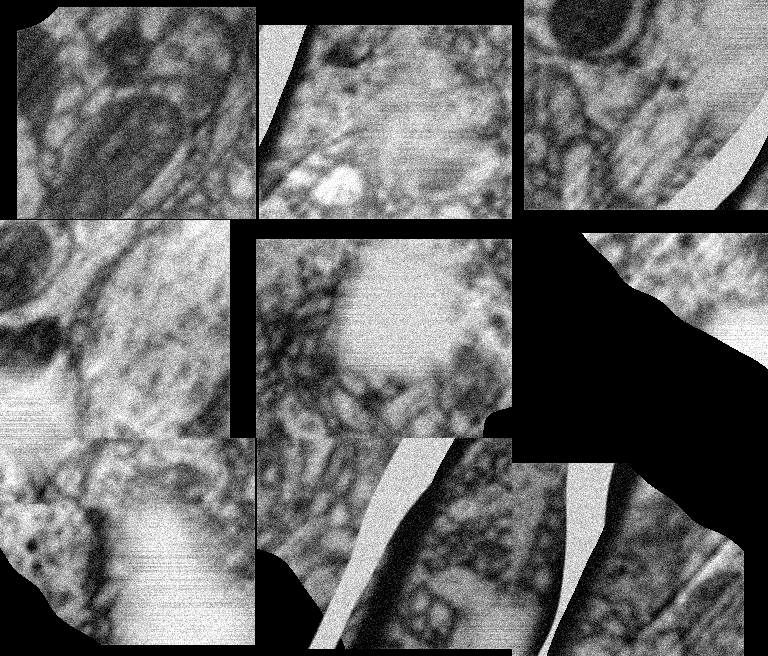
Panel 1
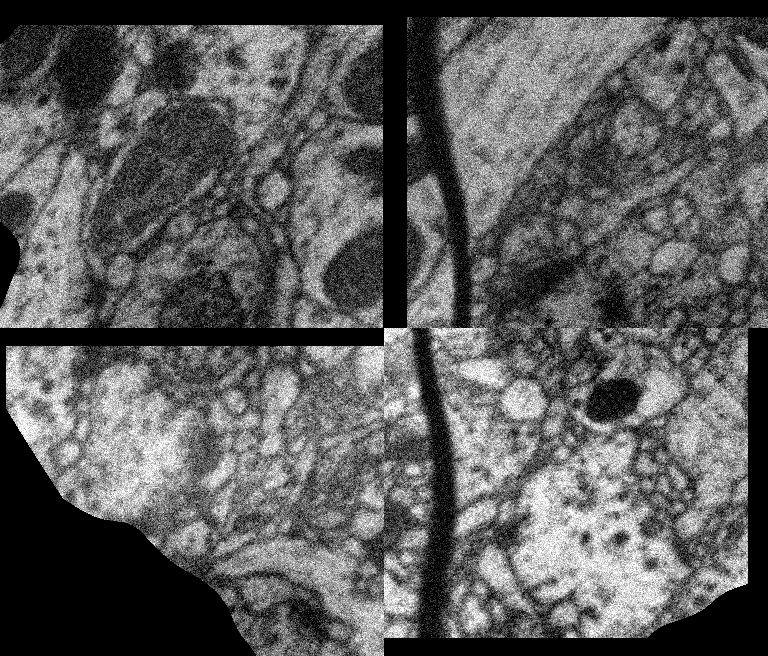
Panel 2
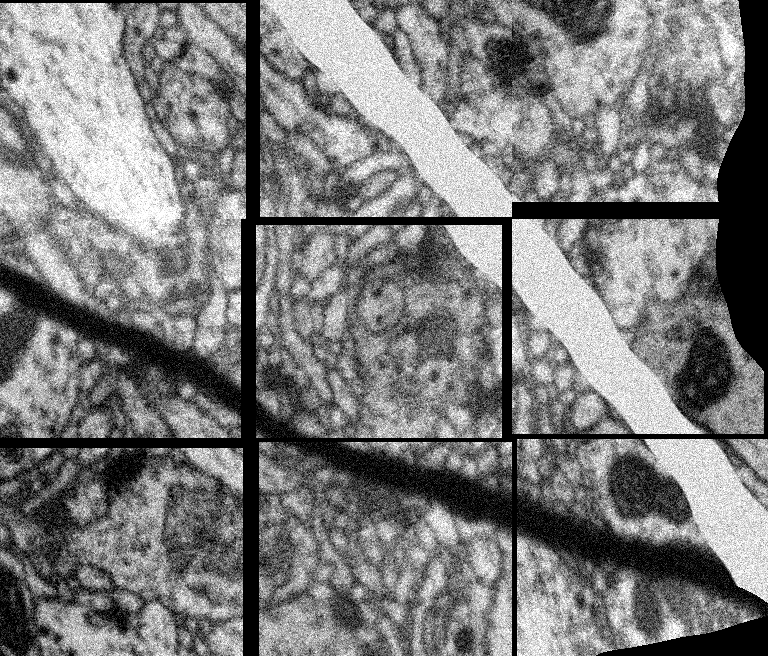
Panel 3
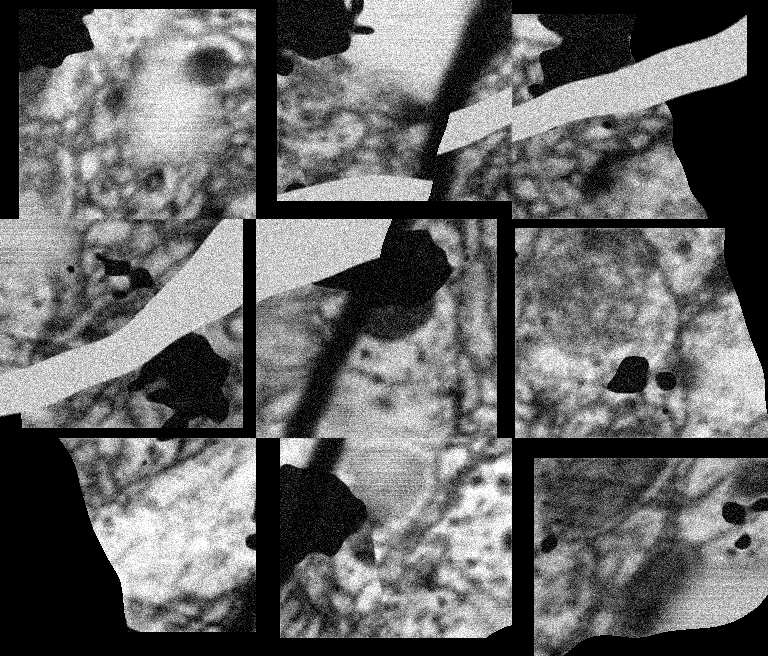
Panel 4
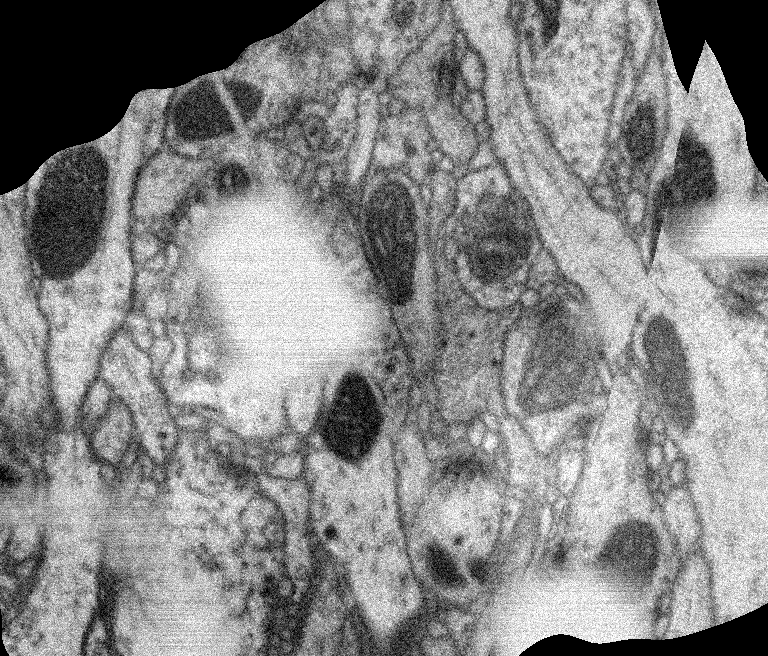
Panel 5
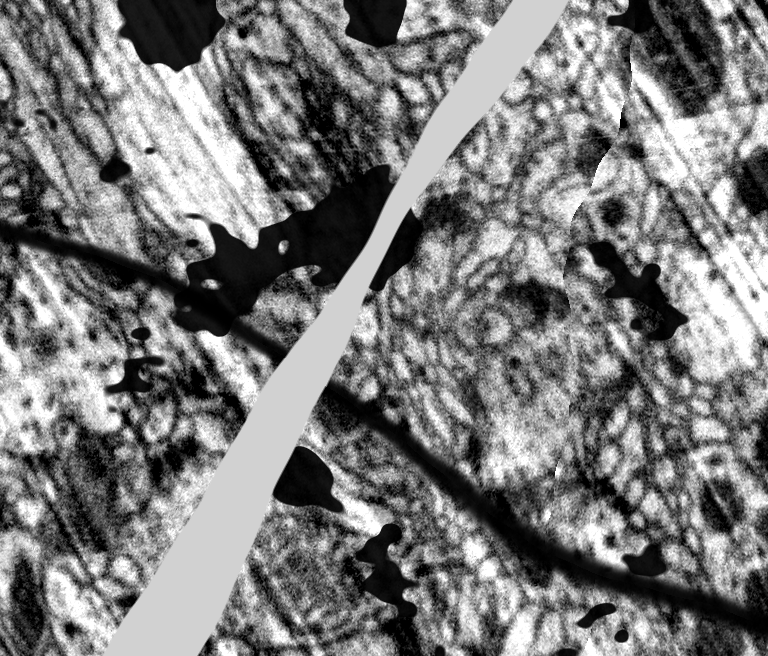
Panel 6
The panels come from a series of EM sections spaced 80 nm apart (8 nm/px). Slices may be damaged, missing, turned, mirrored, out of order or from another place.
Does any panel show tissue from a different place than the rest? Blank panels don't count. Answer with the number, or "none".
5

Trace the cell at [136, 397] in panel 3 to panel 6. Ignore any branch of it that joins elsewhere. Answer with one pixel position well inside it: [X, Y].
[212, 433]

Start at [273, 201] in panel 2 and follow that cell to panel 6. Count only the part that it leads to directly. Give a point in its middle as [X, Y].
[162, 417]

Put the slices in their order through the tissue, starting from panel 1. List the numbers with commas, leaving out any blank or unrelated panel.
1, 2, 4, 6, 3

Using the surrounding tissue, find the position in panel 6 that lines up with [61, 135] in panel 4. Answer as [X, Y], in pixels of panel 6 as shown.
[592, 95]

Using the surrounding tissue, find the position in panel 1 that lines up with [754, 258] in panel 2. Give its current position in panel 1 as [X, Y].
[689, 651]

